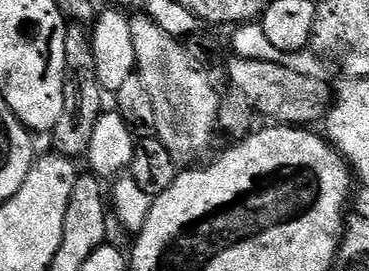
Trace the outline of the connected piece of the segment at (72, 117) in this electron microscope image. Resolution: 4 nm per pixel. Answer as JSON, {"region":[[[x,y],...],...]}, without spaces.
{"region":[[[71,24],[67,27],[67,103],[65,112],[61,112],[61,120],[57,120],[53,137],[55,137],[54,149],[69,158],[78,159],[86,155],[93,140],[94,126],[99,117],[104,113],[103,97],[105,91],[97,80],[97,64],[95,63],[95,51],[93,38],[88,27],[83,24]]]}

